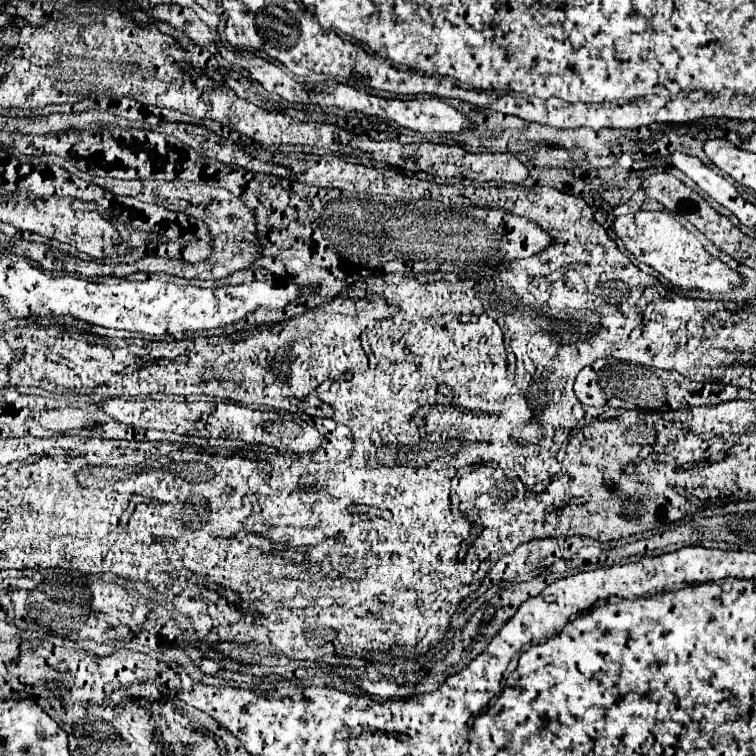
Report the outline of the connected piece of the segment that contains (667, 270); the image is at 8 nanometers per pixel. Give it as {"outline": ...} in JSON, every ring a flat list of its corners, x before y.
{"outline":[[636,211,630,215,616,217,612,229,624,241,624,247,640,261,662,273,676,287,696,287,704,291,728,293,732,285,742,285,742,277,728,269,720,259,712,257,702,243,684,229,674,215,666,211]]}

